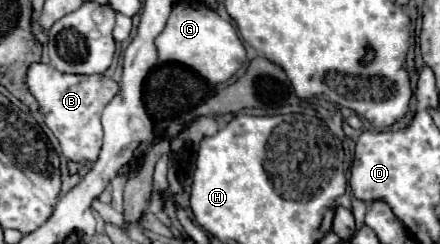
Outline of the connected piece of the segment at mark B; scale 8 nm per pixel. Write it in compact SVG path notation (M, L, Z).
M33 62L27 68L27 88L39 102L39 112L43 114L49 130L59 140L63 156L77 164L95 162L103 144L101 114L103 108L119 92L119 84L101 74L65 74L55 70L51 64Z

